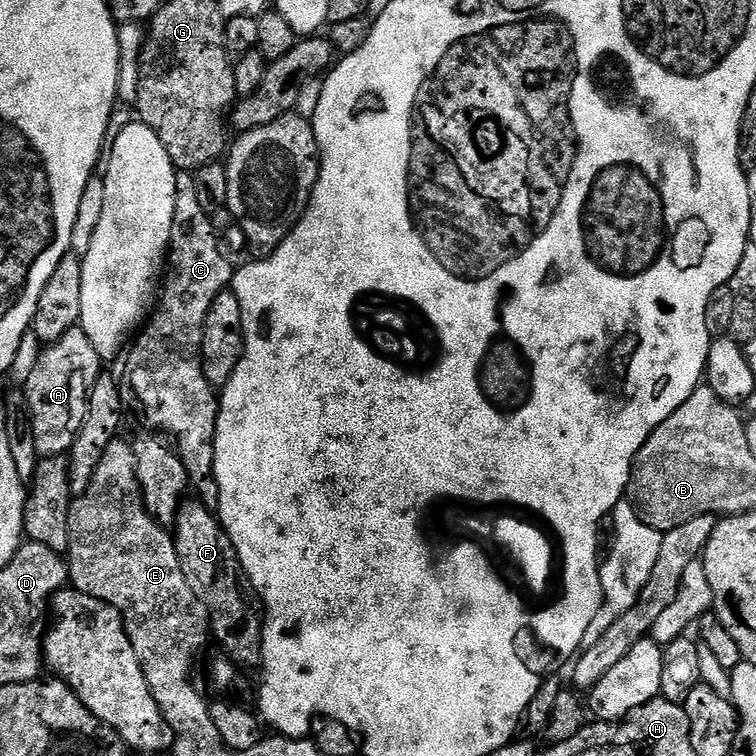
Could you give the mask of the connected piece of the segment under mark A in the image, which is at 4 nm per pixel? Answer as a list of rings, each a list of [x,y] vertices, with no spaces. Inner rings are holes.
[[[78,326],[66,330],[66,334],[62,334],[62,338],[58,338],[58,342],[47,345],[41,351],[38,366],[34,366],[34,370],[30,370],[22,391],[28,398],[28,414],[32,418],[34,446],[38,446],[38,454],[42,458],[63,456],[74,446],[74,438],[88,413],[88,396],[92,393],[94,382],[102,375],[100,367],[102,367],[102,361],[98,350],[94,350],[90,338],[86,338],[86,334]]]

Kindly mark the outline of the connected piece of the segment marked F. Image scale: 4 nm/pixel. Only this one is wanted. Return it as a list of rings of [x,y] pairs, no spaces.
[[[199,498],[185,499],[176,512],[174,539],[182,574],[186,574],[190,590],[194,590],[206,606],[211,635],[224,647],[223,655],[245,669],[257,667],[262,658],[264,609],[254,586],[242,570],[234,542],[230,542],[226,530],[220,525],[219,515],[211,512]]]

